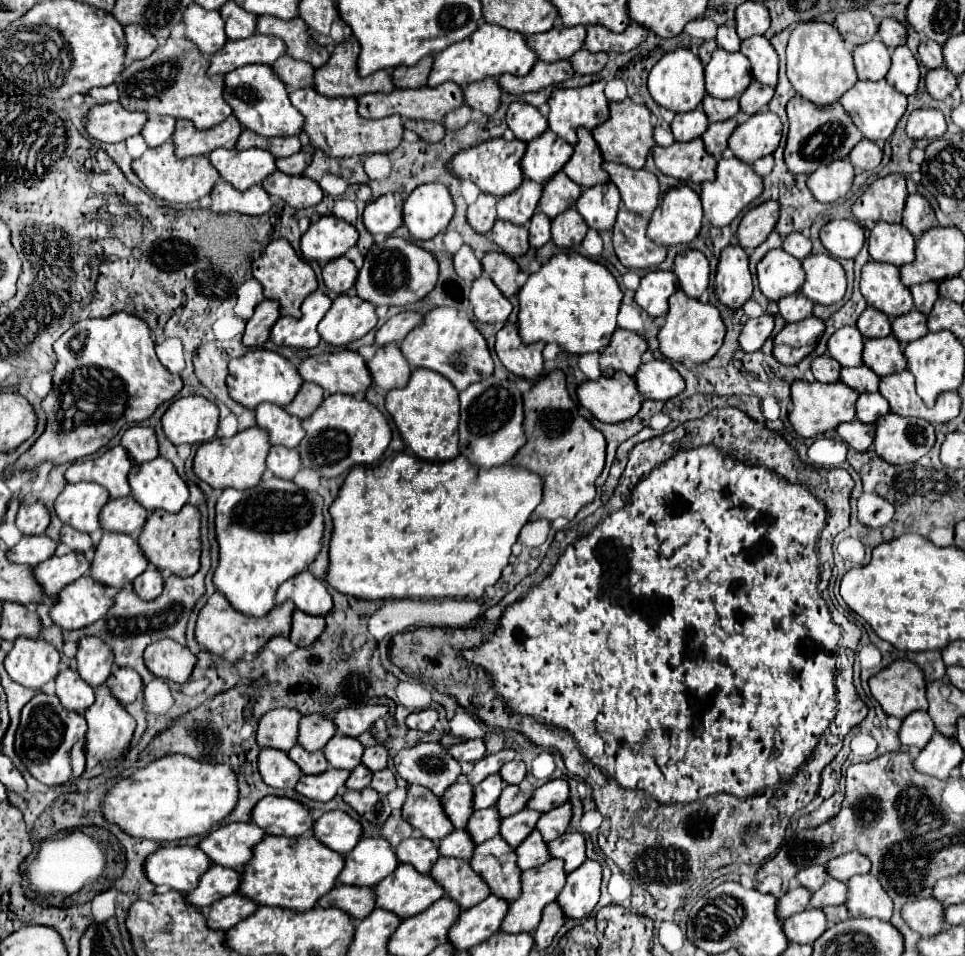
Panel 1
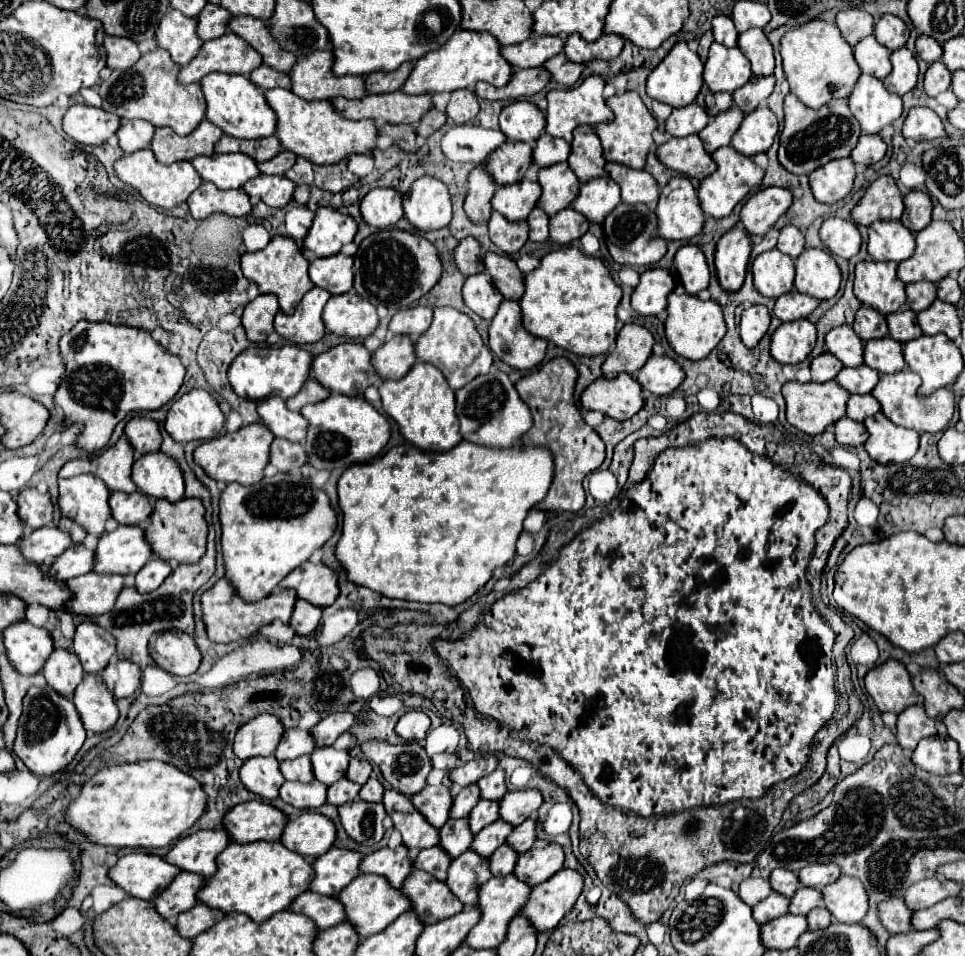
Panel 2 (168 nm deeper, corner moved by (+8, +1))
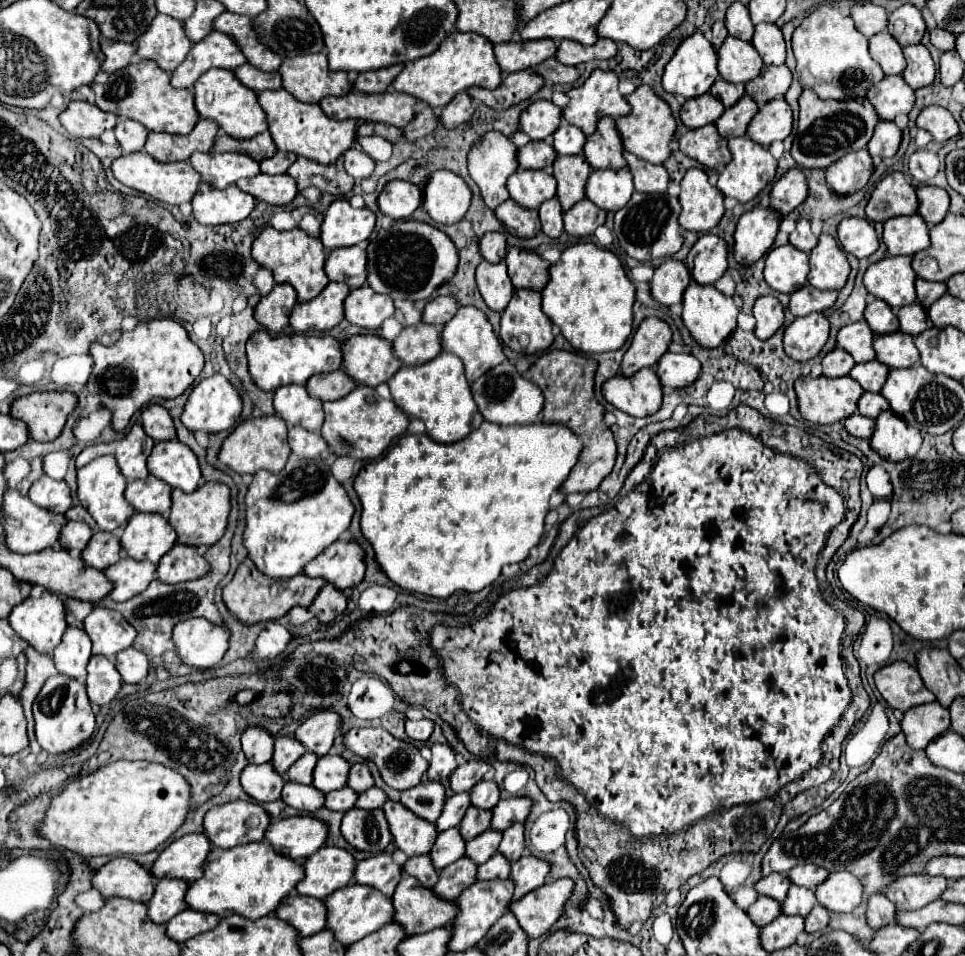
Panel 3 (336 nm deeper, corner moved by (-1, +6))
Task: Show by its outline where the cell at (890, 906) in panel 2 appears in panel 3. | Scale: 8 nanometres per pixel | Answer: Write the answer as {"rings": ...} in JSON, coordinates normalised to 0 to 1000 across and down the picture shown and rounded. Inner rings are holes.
{"rings":[[[905,936],[901,940],[898,963],[905,972],[913,972],[917,968],[927,968],[930,965],[930,949],[915,936]]]}

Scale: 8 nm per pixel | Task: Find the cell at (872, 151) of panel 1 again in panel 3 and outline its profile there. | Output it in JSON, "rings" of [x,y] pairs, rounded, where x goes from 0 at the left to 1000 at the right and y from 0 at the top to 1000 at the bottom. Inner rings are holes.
{"rings":[[[911,127],[907,139],[898,152],[901,162],[911,168],[917,164],[925,164],[934,150],[934,135],[925,127]]]}

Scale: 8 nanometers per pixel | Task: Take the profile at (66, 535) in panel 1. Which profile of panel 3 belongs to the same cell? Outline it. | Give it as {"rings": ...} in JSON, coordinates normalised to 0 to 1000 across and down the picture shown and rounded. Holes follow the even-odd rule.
{"rings":[[[84,528],[74,530],[74,532],[67,537],[67,541],[69,541],[69,543],[76,543],[76,545],[86,545],[86,547],[90,547],[90,549],[96,551],[96,543],[94,543],[94,539],[92,539]]]}

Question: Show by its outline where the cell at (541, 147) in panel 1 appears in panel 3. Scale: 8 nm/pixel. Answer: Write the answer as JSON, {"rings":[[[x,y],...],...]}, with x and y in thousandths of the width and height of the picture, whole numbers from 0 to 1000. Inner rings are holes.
{"rings":[[[585,124],[579,135],[573,139],[573,154],[579,162],[600,162],[606,152],[606,141],[596,131],[590,131]]]}

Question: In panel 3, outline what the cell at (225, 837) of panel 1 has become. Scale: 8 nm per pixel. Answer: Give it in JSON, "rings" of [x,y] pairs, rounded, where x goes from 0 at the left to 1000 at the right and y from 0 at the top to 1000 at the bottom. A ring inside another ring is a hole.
{"rings":[[[212,871],[190,873],[173,884],[173,888],[159,903],[156,911],[163,913],[165,919],[183,917],[200,924],[204,917],[208,917],[208,905],[212,905],[217,888],[219,880],[212,876]]]}

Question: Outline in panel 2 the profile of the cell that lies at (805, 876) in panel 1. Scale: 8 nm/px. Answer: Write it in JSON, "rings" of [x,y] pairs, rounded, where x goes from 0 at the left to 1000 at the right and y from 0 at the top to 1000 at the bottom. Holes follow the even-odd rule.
{"rings":[[[804,908],[804,910],[798,914],[798,927],[800,927],[802,933],[812,935],[815,939],[821,939],[821,935],[823,935],[825,929],[827,929],[825,914],[821,914],[819,910],[812,910],[812,908]]]}

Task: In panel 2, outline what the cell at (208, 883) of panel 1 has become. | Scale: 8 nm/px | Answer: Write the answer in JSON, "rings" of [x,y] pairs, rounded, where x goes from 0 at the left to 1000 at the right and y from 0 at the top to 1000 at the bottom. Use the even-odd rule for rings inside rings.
{"rings":[[[187,912],[164,937],[158,941],[160,952],[174,964],[180,964],[187,954],[193,954],[203,946],[203,931],[211,921],[205,914]]]}

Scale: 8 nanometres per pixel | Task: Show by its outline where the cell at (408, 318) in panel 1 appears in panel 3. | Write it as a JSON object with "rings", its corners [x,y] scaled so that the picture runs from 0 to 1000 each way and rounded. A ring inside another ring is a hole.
{"rings":[[[451,311],[449,315],[442,315],[436,336],[457,344],[469,332],[474,321],[476,319],[474,319],[474,315],[469,311]]]}

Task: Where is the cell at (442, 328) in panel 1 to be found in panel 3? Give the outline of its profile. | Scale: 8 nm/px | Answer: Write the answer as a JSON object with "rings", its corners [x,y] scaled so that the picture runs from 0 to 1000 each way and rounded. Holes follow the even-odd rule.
{"rings":[[[476,321],[474,323],[469,334],[463,336],[457,346],[457,363],[459,363],[459,367],[472,369],[480,378],[482,394],[486,399],[492,399],[494,394],[503,392],[503,388],[511,386],[513,382],[517,382],[523,376],[521,363],[517,359],[517,355],[513,353],[509,338],[505,336],[503,327],[496,325],[494,321]]]}

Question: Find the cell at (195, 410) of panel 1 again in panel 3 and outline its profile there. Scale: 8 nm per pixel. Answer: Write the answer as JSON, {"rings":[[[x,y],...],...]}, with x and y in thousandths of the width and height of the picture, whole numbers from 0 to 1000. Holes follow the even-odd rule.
{"rings":[[[227,390],[210,396],[196,413],[192,426],[190,426],[190,434],[188,440],[196,451],[212,451],[212,453],[227,453],[233,449],[244,447],[244,442],[248,440],[250,434],[250,415],[244,409],[244,405]]]}

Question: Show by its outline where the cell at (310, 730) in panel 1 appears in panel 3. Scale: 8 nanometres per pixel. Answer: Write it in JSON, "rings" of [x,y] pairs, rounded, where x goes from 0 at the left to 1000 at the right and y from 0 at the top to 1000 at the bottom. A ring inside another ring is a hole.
{"rings":[[[295,769],[295,771],[287,771],[285,773],[285,788],[283,788],[283,800],[289,809],[297,809],[297,804],[316,788],[316,783],[312,783],[312,779],[308,779],[308,775],[304,775],[304,769]]]}

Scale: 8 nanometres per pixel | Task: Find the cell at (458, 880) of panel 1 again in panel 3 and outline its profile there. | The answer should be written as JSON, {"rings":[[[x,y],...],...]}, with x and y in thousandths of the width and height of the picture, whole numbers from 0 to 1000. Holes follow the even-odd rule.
{"rings":[[[418,917],[407,934],[407,963],[420,970],[422,980],[461,970],[474,959],[474,942],[457,942],[449,930],[432,926],[428,917]]]}

